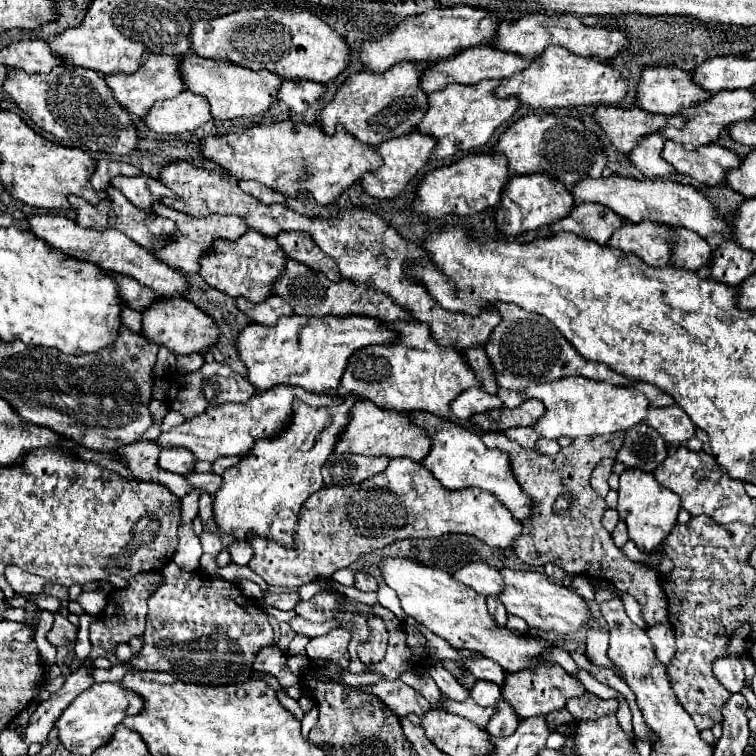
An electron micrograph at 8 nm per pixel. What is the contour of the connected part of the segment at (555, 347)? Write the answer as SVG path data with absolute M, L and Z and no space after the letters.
M495 303L495 307L501 313L501 323L495 327L489 343L485 345L485 351L495 367L497 385L511 389L511 391L523 391L529 385L537 383L549 383L557 381L561 377L587 377L597 381L609 381L613 385L633 385L639 383L637 379L629 379L623 375L617 375L613 369L605 367L603 363L589 363L587 359L581 359L577 351L561 337L557 327L549 323L549 319L527 313L511 303Z

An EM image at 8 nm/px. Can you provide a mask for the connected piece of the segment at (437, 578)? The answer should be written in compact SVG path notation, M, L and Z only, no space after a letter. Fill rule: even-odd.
M383 559L381 571L385 583L397 591L403 611L419 625L445 639L451 647L479 651L483 657L501 665L507 673L547 665L547 661L543 661L541 657L547 649L555 647L555 643L547 641L537 631L521 633L493 623L493 617L487 611L485 597L475 593L471 587L463 587L463 583L457 583L449 573L421 565L415 559Z

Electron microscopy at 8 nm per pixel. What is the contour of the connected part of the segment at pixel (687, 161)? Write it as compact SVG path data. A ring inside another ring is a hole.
M673 141L665 143L663 159L669 159L677 173L689 175L707 187L723 183L727 171L741 165L741 157L735 151L723 149L719 145L705 145L695 151L687 151Z

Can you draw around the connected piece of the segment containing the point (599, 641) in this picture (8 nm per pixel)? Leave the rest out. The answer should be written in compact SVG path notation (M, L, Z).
M595 623L587 631L587 651L585 651L585 655L587 655L591 665L609 667L620 677L620 672L615 665L607 659L607 643L609 643L609 631L605 629L605 625Z

